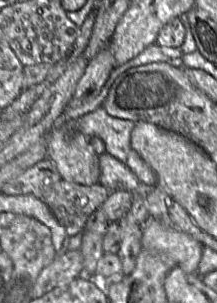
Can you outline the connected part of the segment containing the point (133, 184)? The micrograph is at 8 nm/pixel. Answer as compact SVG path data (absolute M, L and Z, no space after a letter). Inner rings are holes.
M108 153L99 155L100 178L99 183L109 191L128 190L131 192L140 189L140 181L133 171L120 160Z

